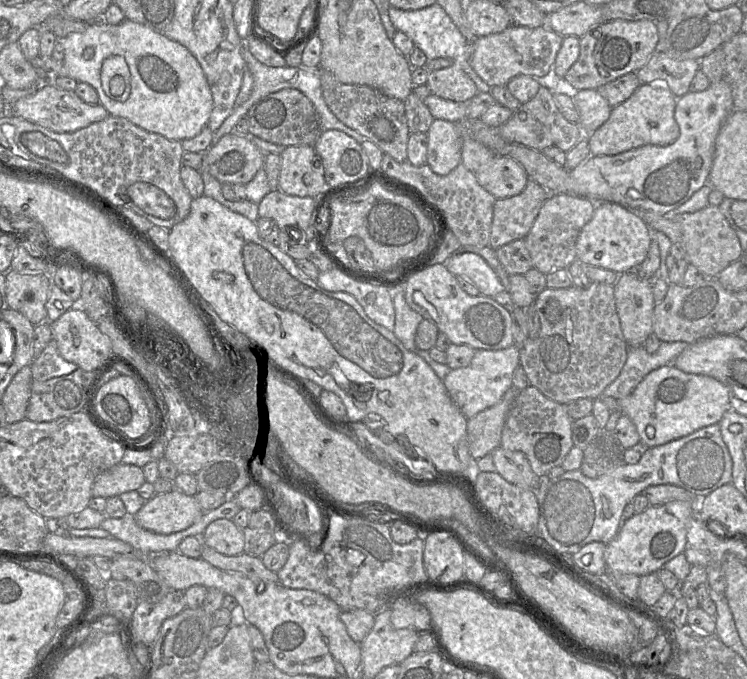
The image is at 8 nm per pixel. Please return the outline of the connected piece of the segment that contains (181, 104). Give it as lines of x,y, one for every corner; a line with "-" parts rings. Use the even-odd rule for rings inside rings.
102,19
90,23
83,32
71,33
59,40
62,40
64,46
61,76
91,85
98,94
99,104
105,107
109,115
125,118
145,131
177,141
194,138
207,126
213,108
213,97
201,65
185,46
163,33
127,19
117,25
107,24
-
113,55
122,56
130,70
131,92
125,102
110,98
101,84
102,63

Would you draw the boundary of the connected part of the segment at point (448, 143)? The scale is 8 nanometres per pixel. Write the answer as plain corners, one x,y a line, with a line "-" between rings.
434,119
427,135
427,164
434,173
445,176
461,163
460,125

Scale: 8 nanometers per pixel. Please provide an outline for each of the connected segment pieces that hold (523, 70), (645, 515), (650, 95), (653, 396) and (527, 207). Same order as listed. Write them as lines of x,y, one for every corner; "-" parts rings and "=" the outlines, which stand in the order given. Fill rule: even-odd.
510,25
502,32
480,36
472,41
470,65
490,87
506,86
511,79
519,75
547,80
553,75
554,63
563,38
546,26
530,28
=
672,501
649,506
640,514
627,519
612,541
606,544
605,562
611,575
647,575
660,570
665,563
684,552
689,518
695,502
=
642,84
629,99
612,108
608,120
591,133
585,133
592,156
617,155
644,145
666,146
680,135
675,120
677,98
663,84
=
674,365
662,366
650,372
628,396
616,400
610,396
599,398
610,411
619,410
636,426
642,447
654,447
687,436
701,428
719,424
724,413
731,408
728,388
717,379
683,372
=
529,178
520,194
496,199
489,246
496,250
512,241
524,239
549,196
543,186

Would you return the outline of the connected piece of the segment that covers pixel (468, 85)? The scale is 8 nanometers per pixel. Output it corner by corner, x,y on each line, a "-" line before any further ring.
458,65
429,70
426,85
431,95
455,102
471,100
478,93
474,81

